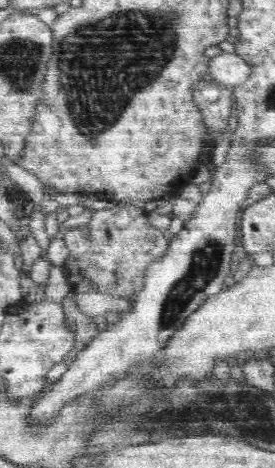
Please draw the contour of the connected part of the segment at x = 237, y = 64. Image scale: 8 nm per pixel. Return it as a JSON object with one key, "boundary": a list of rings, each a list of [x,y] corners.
{"boundary":[[[223,52],[212,58],[211,76],[223,87],[235,87],[249,76],[249,65],[235,53]]]}

